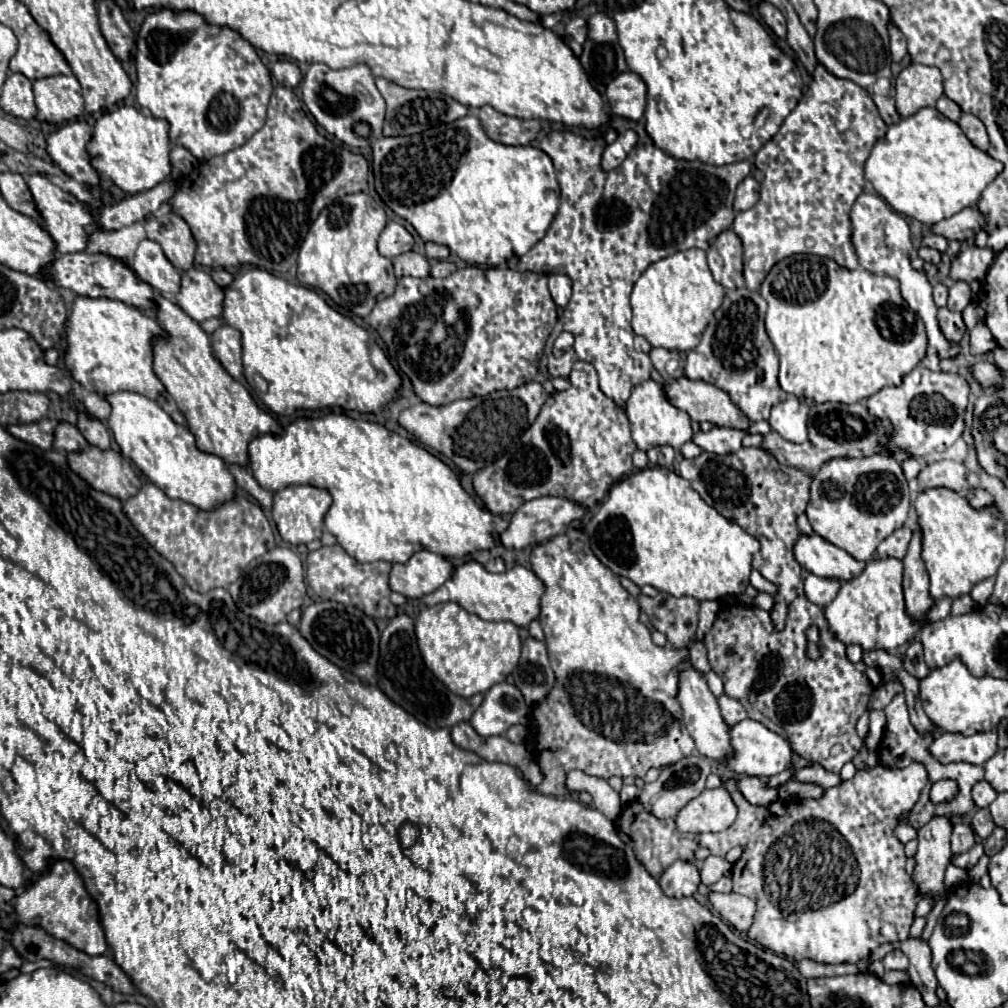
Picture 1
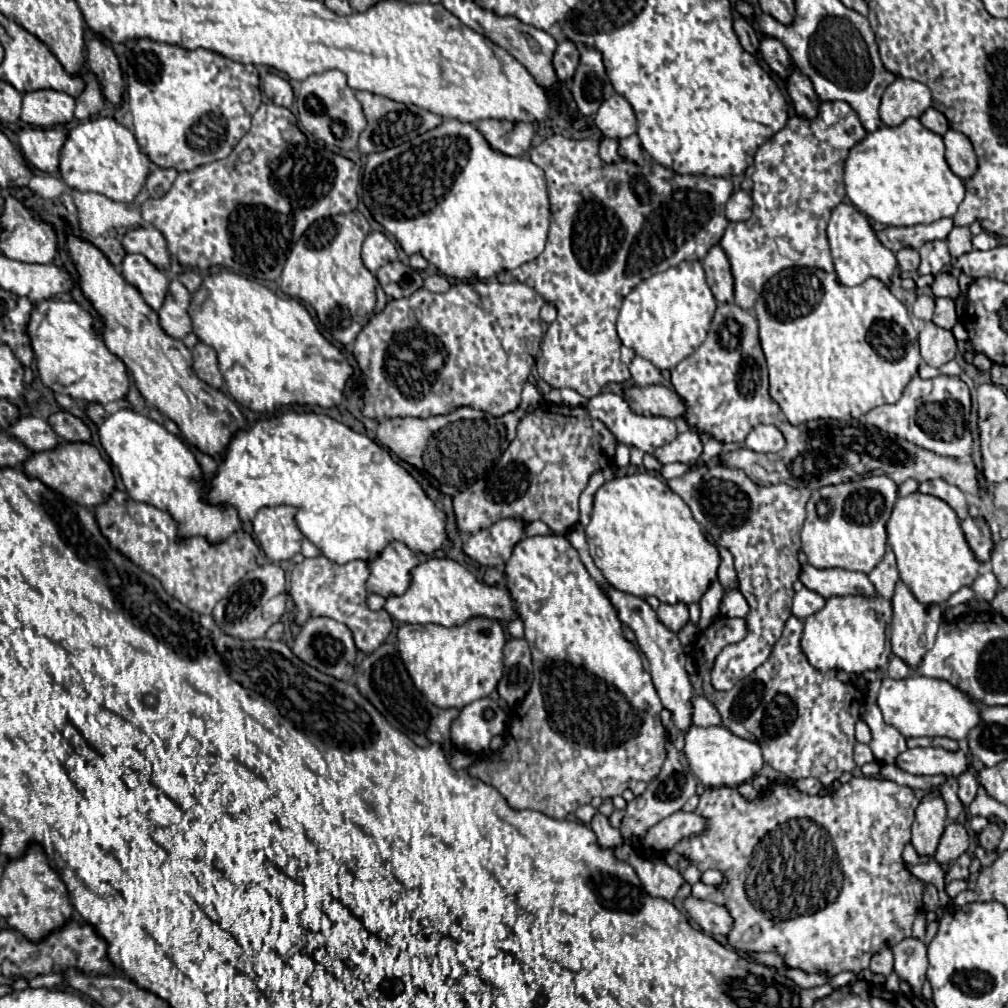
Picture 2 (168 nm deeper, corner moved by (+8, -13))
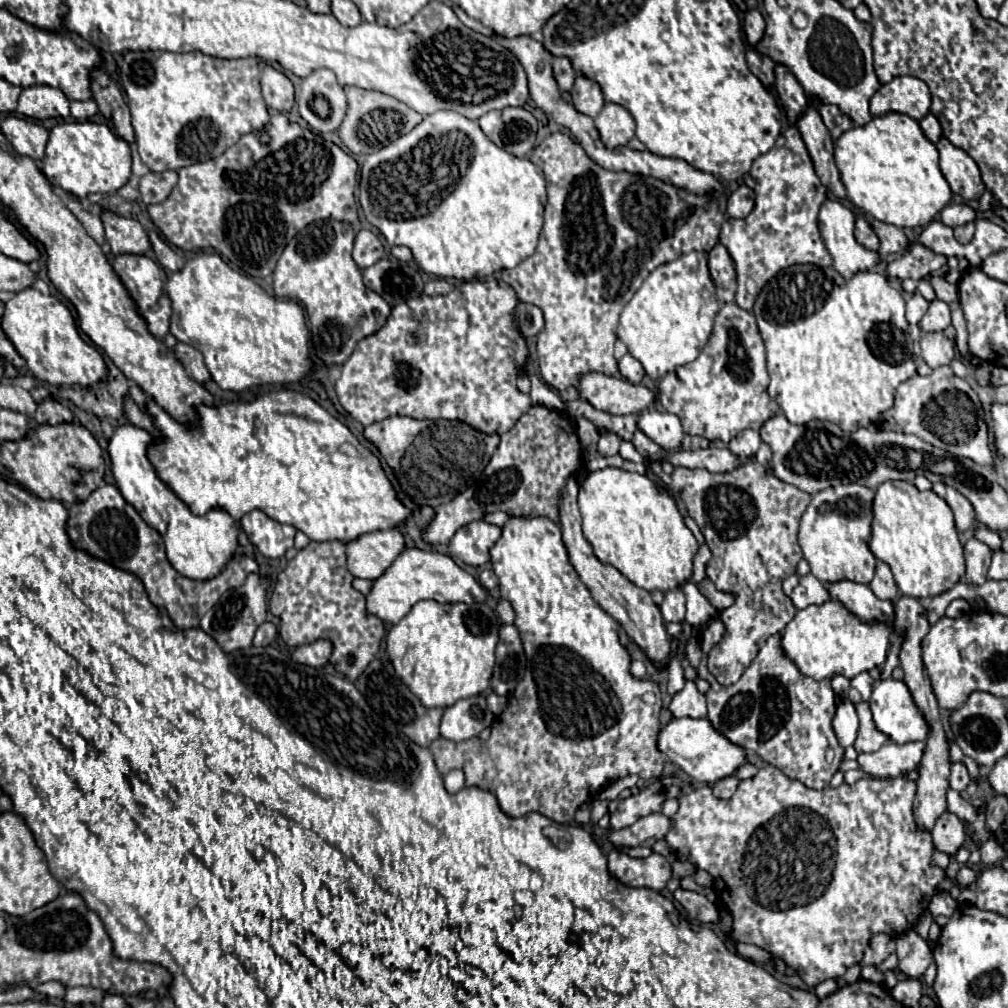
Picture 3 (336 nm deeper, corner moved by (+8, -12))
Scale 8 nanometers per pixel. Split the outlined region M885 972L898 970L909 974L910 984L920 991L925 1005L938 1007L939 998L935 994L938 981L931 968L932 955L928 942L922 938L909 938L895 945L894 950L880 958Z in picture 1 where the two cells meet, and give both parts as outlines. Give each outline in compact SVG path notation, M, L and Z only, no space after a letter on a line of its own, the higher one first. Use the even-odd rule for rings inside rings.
M909 938L895 947L909 958L909 968L906 971L910 977L909 982L920 991L925 1005L938 1007L940 1001L935 994L938 981L931 968L932 955L928 942L922 941L922 938Z
M896 947L880 959L885 966L885 972L893 970L906 972L909 968L909 958L906 958L905 953Z

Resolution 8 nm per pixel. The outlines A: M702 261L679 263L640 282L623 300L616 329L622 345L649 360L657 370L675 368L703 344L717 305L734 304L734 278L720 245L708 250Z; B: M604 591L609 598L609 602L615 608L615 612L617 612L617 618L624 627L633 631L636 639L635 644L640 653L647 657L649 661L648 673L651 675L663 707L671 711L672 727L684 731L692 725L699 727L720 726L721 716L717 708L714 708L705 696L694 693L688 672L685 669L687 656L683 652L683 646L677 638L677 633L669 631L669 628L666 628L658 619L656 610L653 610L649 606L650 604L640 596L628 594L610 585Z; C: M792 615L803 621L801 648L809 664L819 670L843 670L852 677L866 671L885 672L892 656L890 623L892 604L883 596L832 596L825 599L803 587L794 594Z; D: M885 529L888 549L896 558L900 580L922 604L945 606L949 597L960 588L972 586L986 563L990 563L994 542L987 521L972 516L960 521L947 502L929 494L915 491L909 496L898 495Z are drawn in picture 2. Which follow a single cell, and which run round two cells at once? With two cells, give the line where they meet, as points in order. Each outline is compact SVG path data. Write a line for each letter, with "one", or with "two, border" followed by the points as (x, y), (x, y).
A: two, border (702, 261), (706, 284), (718, 304)
B: two, border (694, 693), (689, 700), (692, 707), (690, 715), (692, 724)
C: two, border (826, 599), (819, 609), (802, 620)
D: two, border (960, 521), (962, 534), (968, 547), (983, 566)

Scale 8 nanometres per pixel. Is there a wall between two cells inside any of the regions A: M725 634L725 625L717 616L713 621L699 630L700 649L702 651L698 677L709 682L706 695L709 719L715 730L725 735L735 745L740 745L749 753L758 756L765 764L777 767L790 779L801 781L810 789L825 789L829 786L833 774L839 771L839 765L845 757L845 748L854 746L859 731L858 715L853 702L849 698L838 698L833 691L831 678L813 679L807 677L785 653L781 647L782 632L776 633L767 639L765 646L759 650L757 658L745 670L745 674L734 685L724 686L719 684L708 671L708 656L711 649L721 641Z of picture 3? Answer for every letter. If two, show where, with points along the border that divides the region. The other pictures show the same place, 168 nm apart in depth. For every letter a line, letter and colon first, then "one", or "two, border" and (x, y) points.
A: two, border (840, 700), (832, 718), (832, 728), (838, 742), (844, 748)

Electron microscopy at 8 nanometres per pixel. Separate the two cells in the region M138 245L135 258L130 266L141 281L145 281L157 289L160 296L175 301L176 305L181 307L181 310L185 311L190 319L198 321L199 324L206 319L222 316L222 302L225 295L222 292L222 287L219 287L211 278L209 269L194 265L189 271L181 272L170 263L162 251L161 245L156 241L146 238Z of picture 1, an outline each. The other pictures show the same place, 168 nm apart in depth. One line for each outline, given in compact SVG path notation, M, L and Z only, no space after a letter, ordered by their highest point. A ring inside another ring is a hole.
M146 238L138 245L130 265L133 272L141 281L157 289L160 296L175 301L181 287L181 270L170 263L156 241Z
M194 265L189 271L181 272L181 287L177 293L175 302L181 307L185 314L189 315L190 319L198 321L199 324L206 319L222 316L222 302L225 295L222 292L222 287L219 287L213 278L209 269L197 267Z

